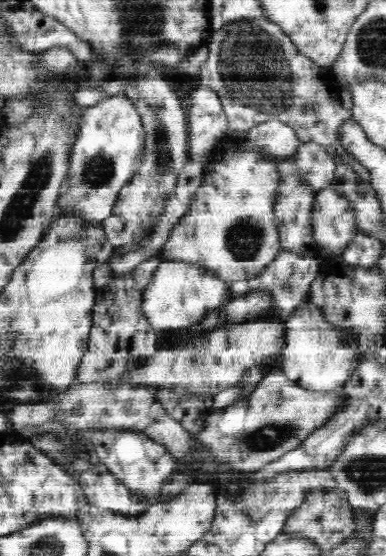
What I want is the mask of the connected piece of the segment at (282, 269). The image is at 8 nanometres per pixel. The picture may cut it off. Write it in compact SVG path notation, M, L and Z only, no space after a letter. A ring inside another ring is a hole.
M282 251L276 258L258 274L256 278L247 281L236 281L229 283L232 298L246 295L254 290L265 290L271 294L273 310L271 317L284 322L290 318L292 311L306 298L309 297L310 287L318 276L320 262L316 259L315 251L309 251L306 256L295 252Z

